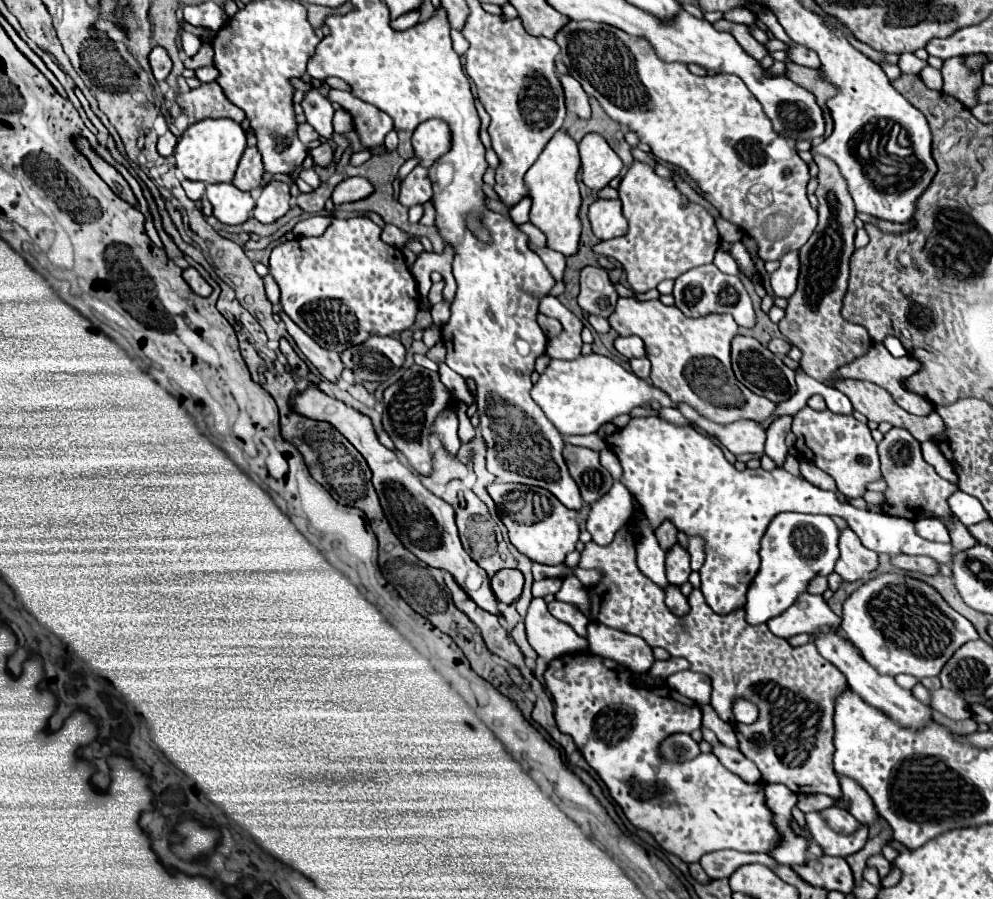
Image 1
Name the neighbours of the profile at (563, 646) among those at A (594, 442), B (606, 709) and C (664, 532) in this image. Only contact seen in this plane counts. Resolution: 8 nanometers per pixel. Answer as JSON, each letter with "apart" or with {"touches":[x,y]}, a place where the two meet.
{"A":"apart","B":{"touches":[558,657]},"C":"apart"}

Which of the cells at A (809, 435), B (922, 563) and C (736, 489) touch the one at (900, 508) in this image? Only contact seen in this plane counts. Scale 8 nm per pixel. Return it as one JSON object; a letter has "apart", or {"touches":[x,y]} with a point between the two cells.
{"A":{"touches":[879,461]},"B":"apart","C":{"touches":[891,515]}}

